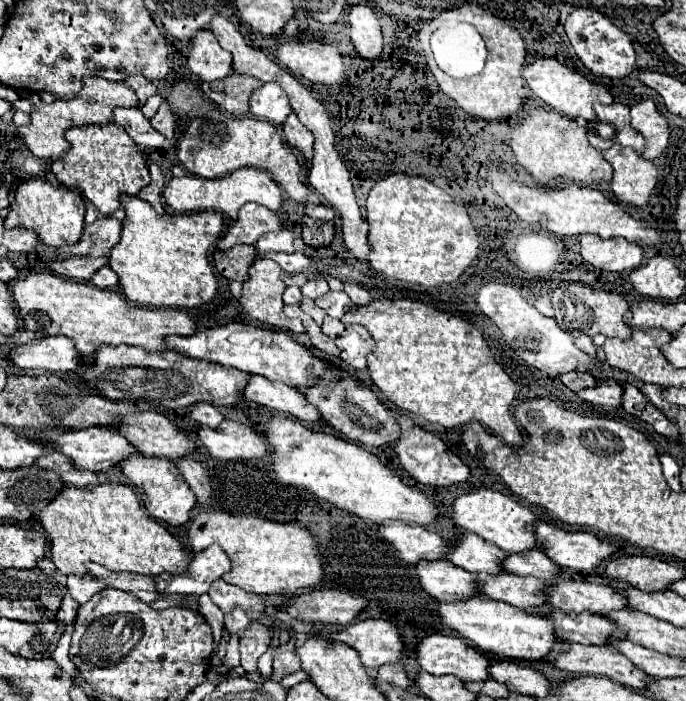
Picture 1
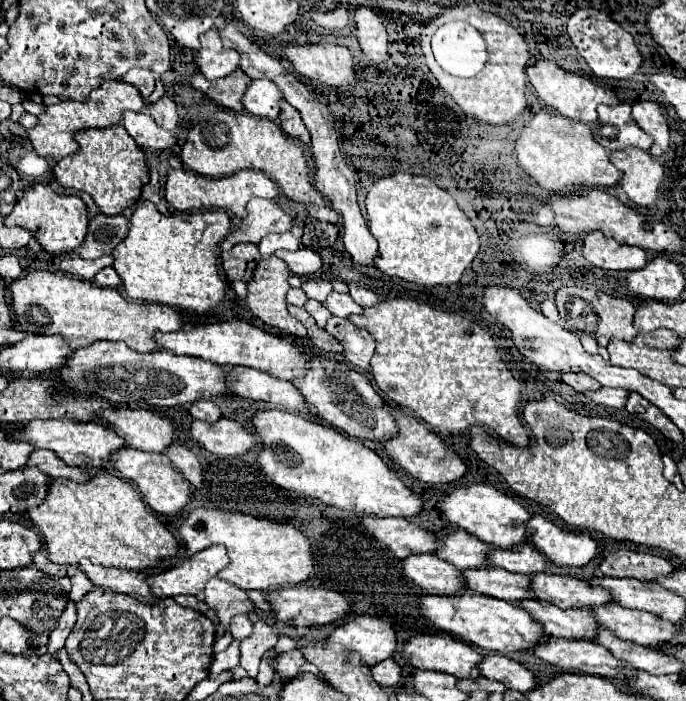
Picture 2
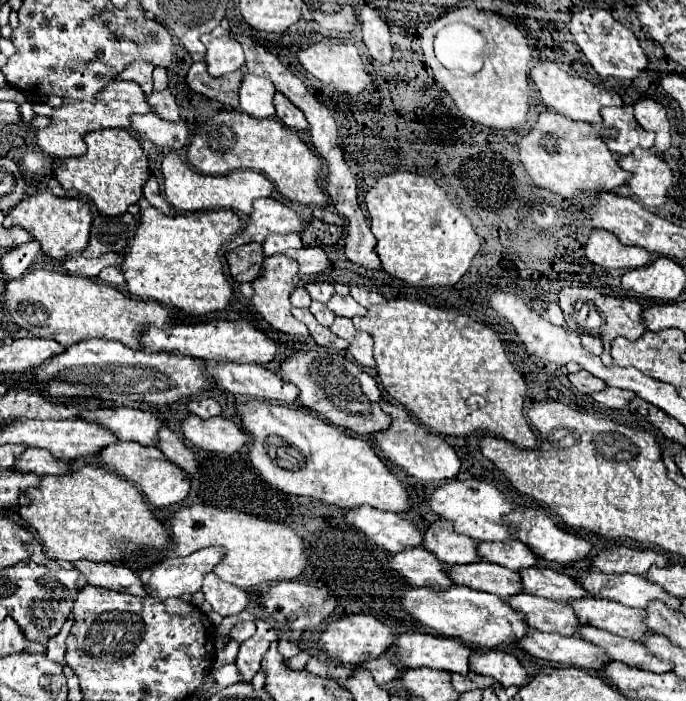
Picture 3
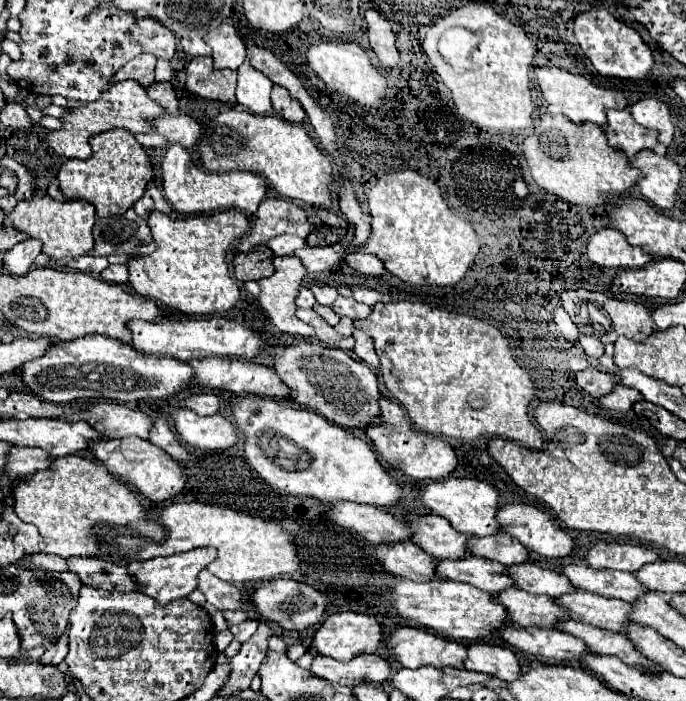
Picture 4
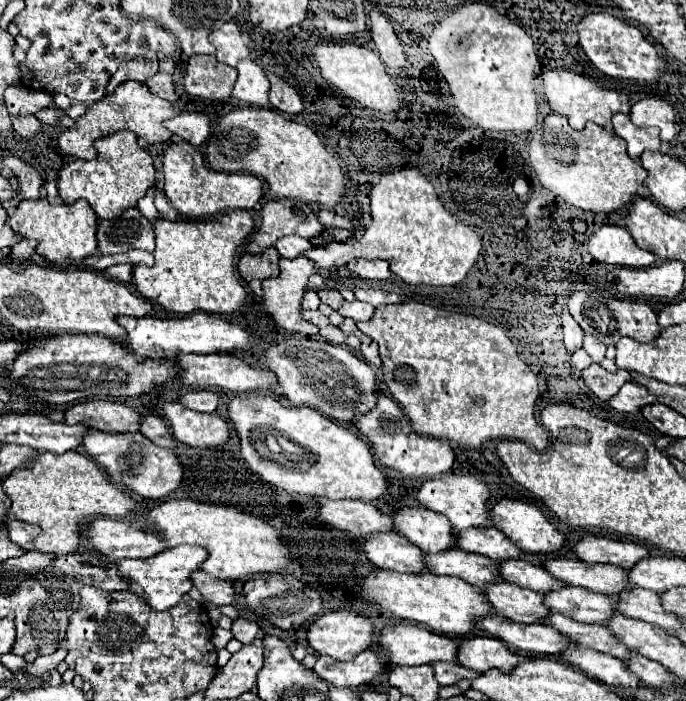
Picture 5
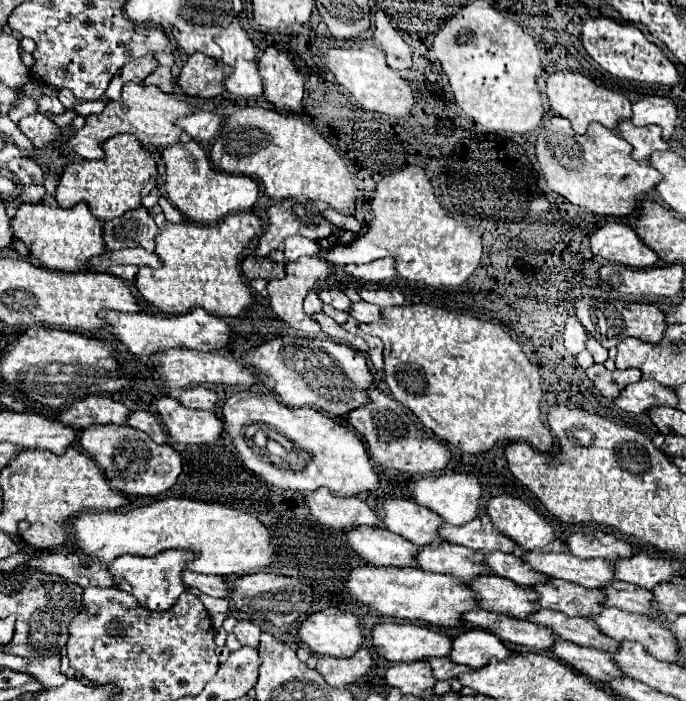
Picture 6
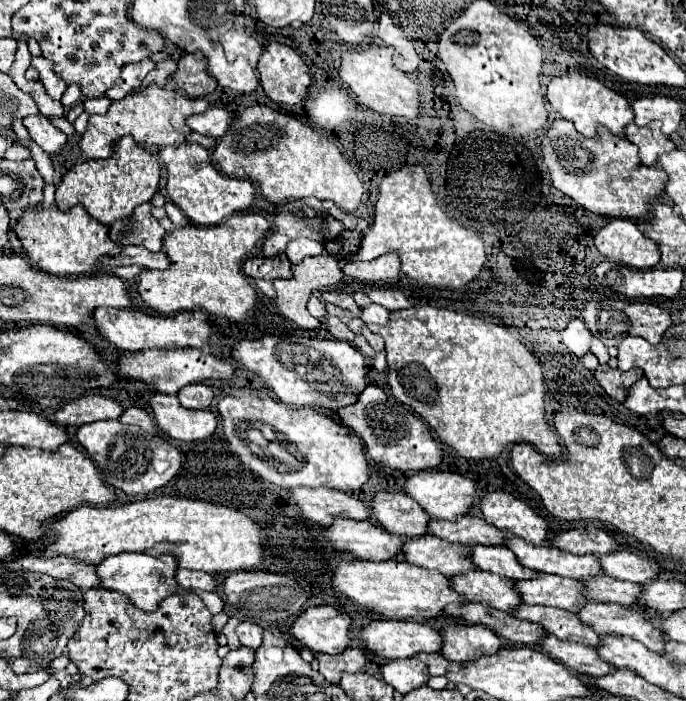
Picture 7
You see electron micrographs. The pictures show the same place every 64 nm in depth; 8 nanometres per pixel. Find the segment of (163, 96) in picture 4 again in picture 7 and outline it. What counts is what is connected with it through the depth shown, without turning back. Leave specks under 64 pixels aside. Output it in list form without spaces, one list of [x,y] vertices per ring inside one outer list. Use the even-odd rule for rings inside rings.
[[[168,58],[168,60],[160,60],[160,62],[156,64],[156,68],[144,78],[144,84],[140,86],[140,90],[148,88],[148,86],[152,86],[152,84],[164,86],[166,80],[170,78],[170,74],[172,74],[174,70],[176,70],[176,62],[174,62],[172,58]]]

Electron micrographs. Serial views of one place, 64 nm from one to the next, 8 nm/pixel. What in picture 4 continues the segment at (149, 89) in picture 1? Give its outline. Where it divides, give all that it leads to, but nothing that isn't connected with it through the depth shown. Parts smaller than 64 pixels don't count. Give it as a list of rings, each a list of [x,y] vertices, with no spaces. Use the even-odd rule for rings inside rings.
[[[140,54],[134,60],[130,60],[128,64],[124,64],[114,76],[112,82],[122,82],[122,80],[136,80],[142,86],[152,84],[154,80],[154,66],[156,66],[156,56],[154,54]]]

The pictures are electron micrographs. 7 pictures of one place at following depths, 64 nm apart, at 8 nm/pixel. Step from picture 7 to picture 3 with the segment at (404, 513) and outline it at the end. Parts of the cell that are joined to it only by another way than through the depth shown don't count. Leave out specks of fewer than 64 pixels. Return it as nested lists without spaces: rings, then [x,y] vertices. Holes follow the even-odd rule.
[[[448,520],[428,524],[422,546],[446,564],[468,564],[468,560],[478,560],[478,542],[470,536],[454,532],[452,522]]]

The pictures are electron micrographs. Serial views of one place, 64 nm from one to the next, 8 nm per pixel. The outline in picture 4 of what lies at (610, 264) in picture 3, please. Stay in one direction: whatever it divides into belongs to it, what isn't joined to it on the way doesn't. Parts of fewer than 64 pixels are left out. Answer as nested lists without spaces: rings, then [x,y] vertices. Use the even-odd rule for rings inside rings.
[[[600,228],[588,240],[588,258],[608,268],[642,268],[652,256],[642,248],[630,246],[626,236],[616,228]]]

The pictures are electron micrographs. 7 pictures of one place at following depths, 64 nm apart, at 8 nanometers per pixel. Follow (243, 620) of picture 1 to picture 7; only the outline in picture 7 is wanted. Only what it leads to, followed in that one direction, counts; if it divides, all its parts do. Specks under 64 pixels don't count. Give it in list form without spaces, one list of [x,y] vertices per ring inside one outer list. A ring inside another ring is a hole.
[[[248,620],[240,622],[236,628],[236,634],[238,634],[242,646],[246,646],[246,648],[256,650],[262,644],[262,628],[254,622],[248,622]]]

